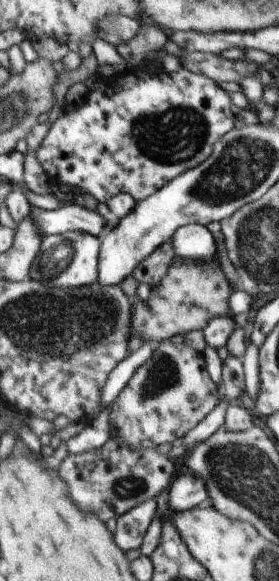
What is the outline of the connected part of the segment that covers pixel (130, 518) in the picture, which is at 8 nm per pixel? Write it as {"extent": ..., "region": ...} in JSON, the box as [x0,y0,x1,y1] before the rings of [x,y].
{"extent":[113,499,157,552],"region":[[[151,499],[143,501],[121,516],[116,517],[113,538],[117,538],[117,546],[121,546],[121,550],[125,550],[125,552],[139,548],[145,530],[147,530],[147,526],[155,514],[157,514],[155,501]]]}

